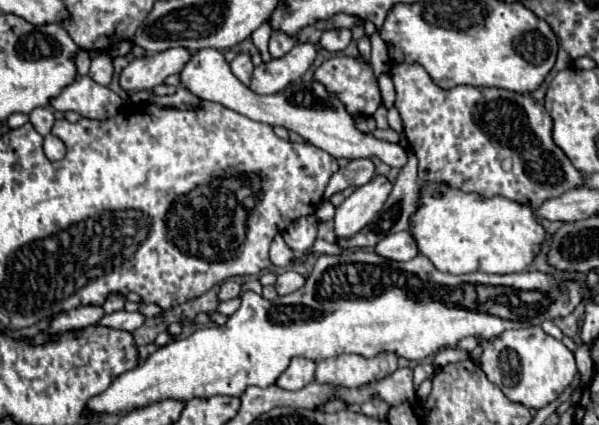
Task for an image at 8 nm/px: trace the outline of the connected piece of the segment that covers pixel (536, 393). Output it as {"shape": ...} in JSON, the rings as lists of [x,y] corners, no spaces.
{"shape":[[[539,325],[503,331],[495,339],[483,343],[479,365],[487,379],[497,385],[505,397],[515,403],[523,403],[529,409],[541,409],[555,401],[577,375],[573,353],[561,341],[547,335]]]}

